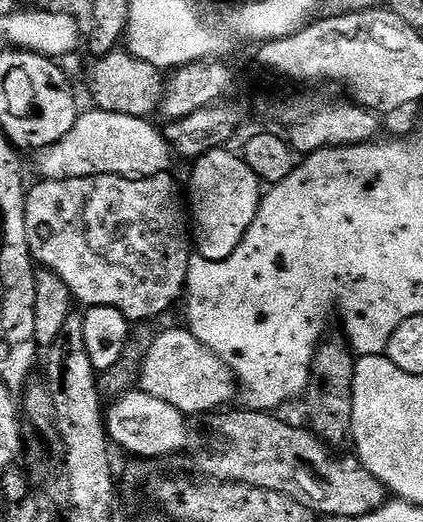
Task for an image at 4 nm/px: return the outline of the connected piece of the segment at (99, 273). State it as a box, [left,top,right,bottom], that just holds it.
[26,174,194,324]

